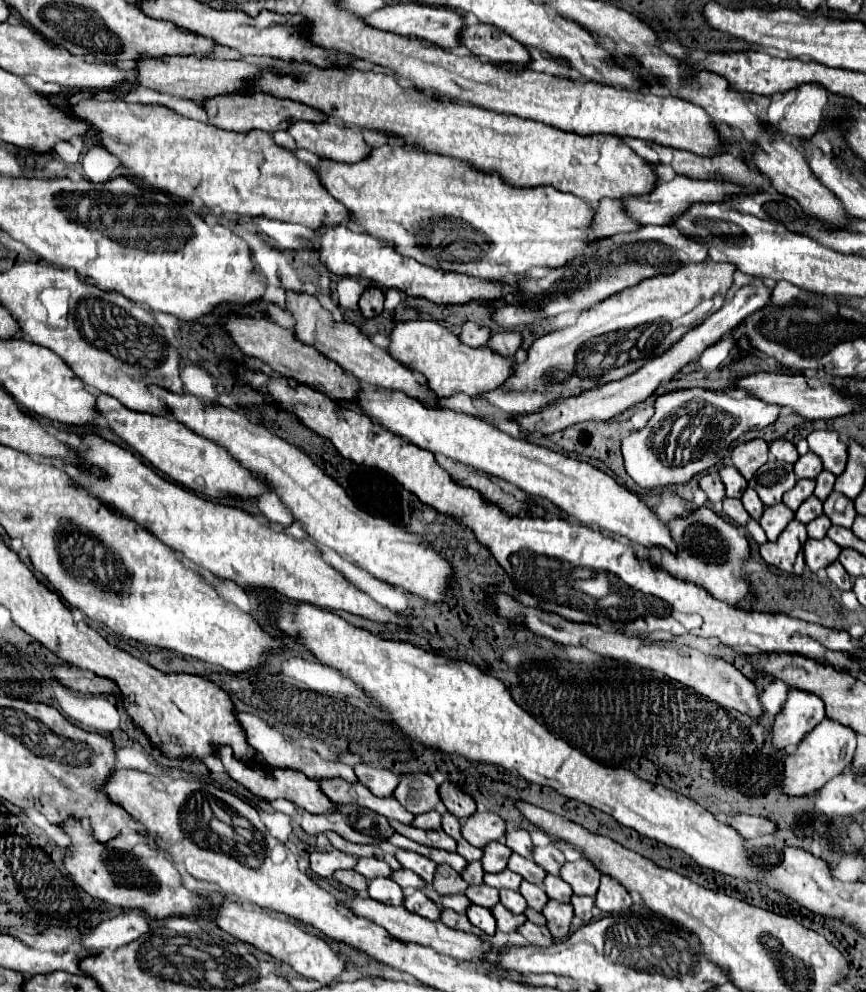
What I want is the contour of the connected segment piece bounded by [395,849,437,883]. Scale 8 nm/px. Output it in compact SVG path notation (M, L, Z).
M397 849L395 857L397 857L397 861L403 865L403 869L409 869L409 871L417 873L417 875L419 875L421 879L425 879L427 883L433 881L433 875L435 875L435 871L437 871L437 865L435 865L431 859L419 855L419 853L409 853L409 851L405 851L405 849Z

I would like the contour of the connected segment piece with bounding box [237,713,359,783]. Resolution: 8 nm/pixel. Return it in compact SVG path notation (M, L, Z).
M239 713L237 715L243 729L245 729L245 735L247 735L247 741L249 745L261 755L261 759L265 759L265 763L269 763L271 767L289 767L291 771L301 771L305 773L309 779L315 779L315 781L321 781L321 779L345 779L347 783L357 783L357 775L353 771L353 767L349 765L343 765L343 763L333 763L333 761L325 761L321 759L315 751L311 749L303 749L303 747L295 747L291 743L287 743L283 739L281 733L277 733L269 723L265 723L263 719L259 719L257 715L251 715L251 713Z

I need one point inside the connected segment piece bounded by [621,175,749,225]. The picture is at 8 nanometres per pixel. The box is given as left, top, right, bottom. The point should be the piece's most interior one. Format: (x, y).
(669, 200)

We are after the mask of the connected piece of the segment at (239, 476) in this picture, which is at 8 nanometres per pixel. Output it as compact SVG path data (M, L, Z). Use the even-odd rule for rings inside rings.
M95 393L95 399L97 411L105 417L113 433L121 437L135 453L139 453L157 471L165 473L169 479L181 483L183 487L199 491L211 499L219 499L219 495L251 499L267 491L265 483L257 479L251 471L241 467L223 447L193 433L183 423L173 419L173 415L149 415L141 411L129 411L117 399L105 393Z

